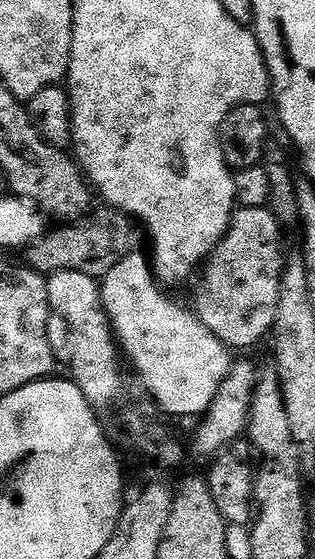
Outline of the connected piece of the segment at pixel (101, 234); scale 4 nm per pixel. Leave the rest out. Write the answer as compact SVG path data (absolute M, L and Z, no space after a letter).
M108 206L99 208L88 218L72 226L61 226L58 232L51 230L40 236L36 242L24 249L24 263L46 278L62 270L75 270L79 274L104 278L111 270L111 266L115 266L120 260L127 258L127 254L136 252L142 247L143 232L124 212Z

